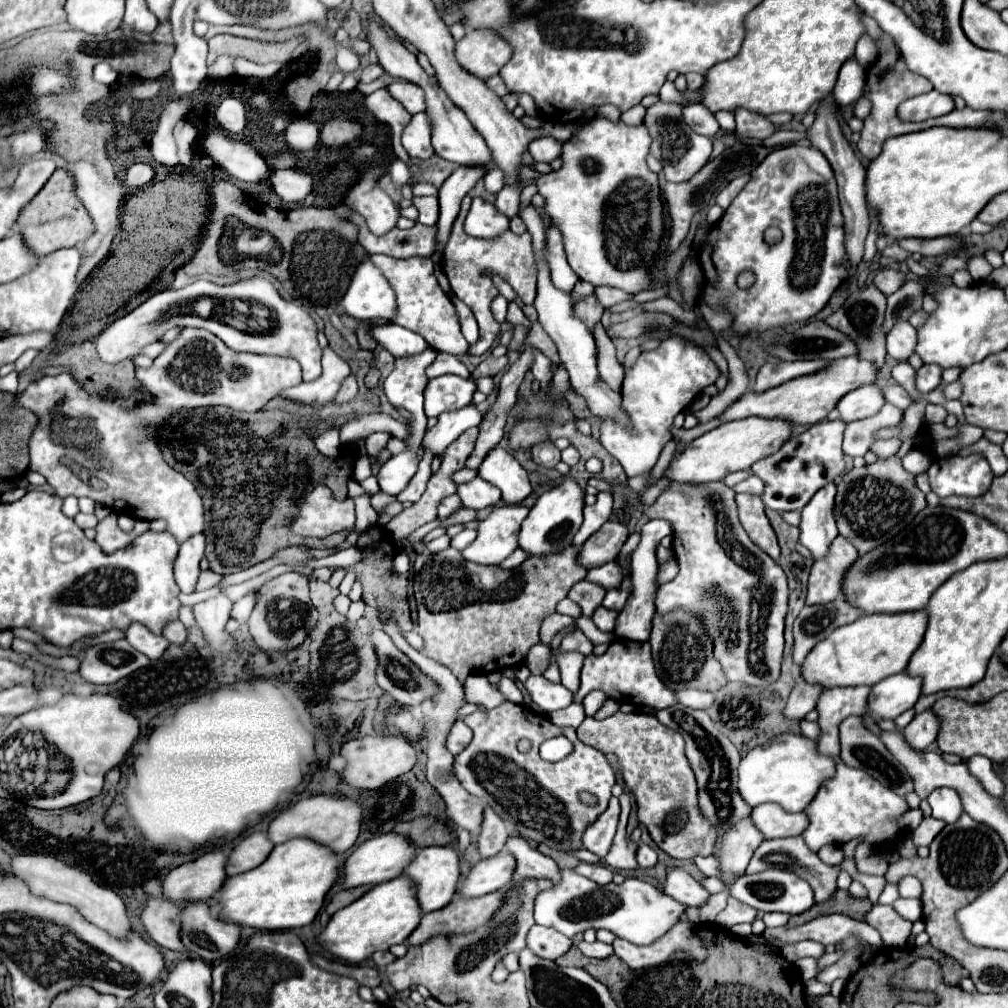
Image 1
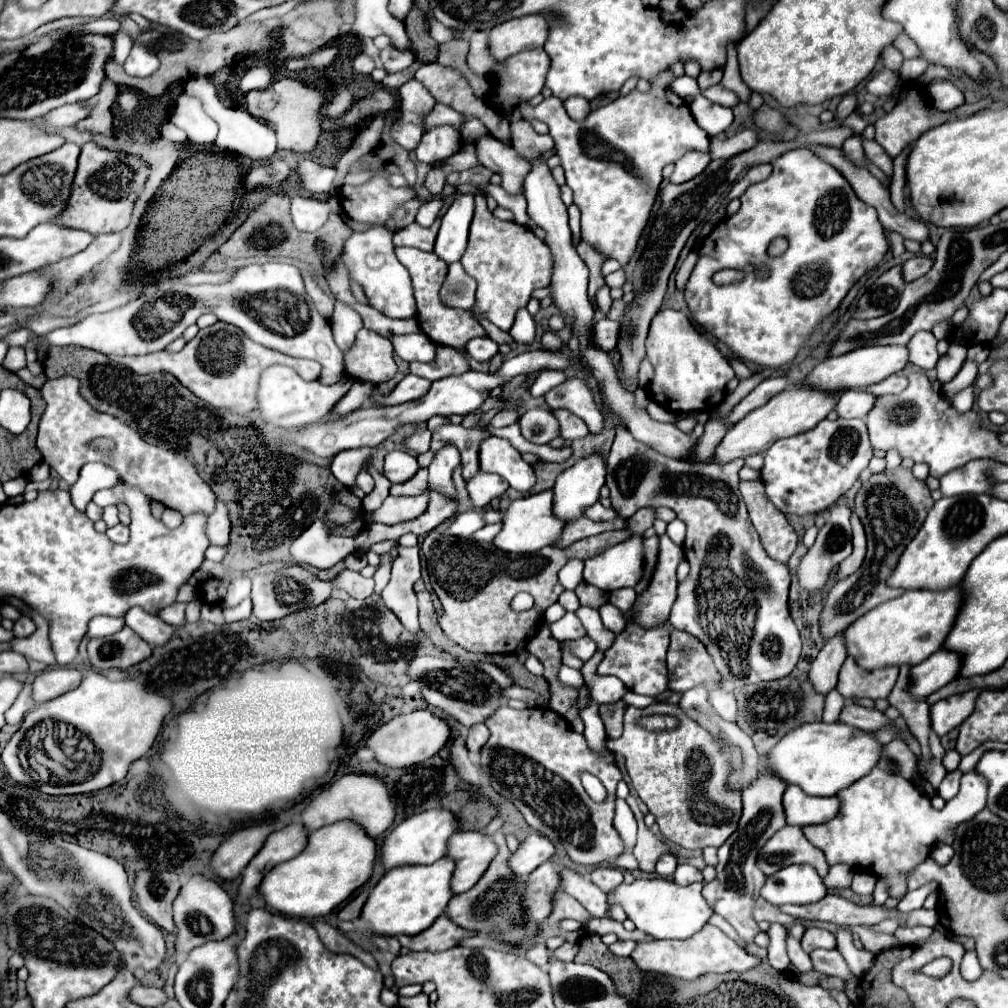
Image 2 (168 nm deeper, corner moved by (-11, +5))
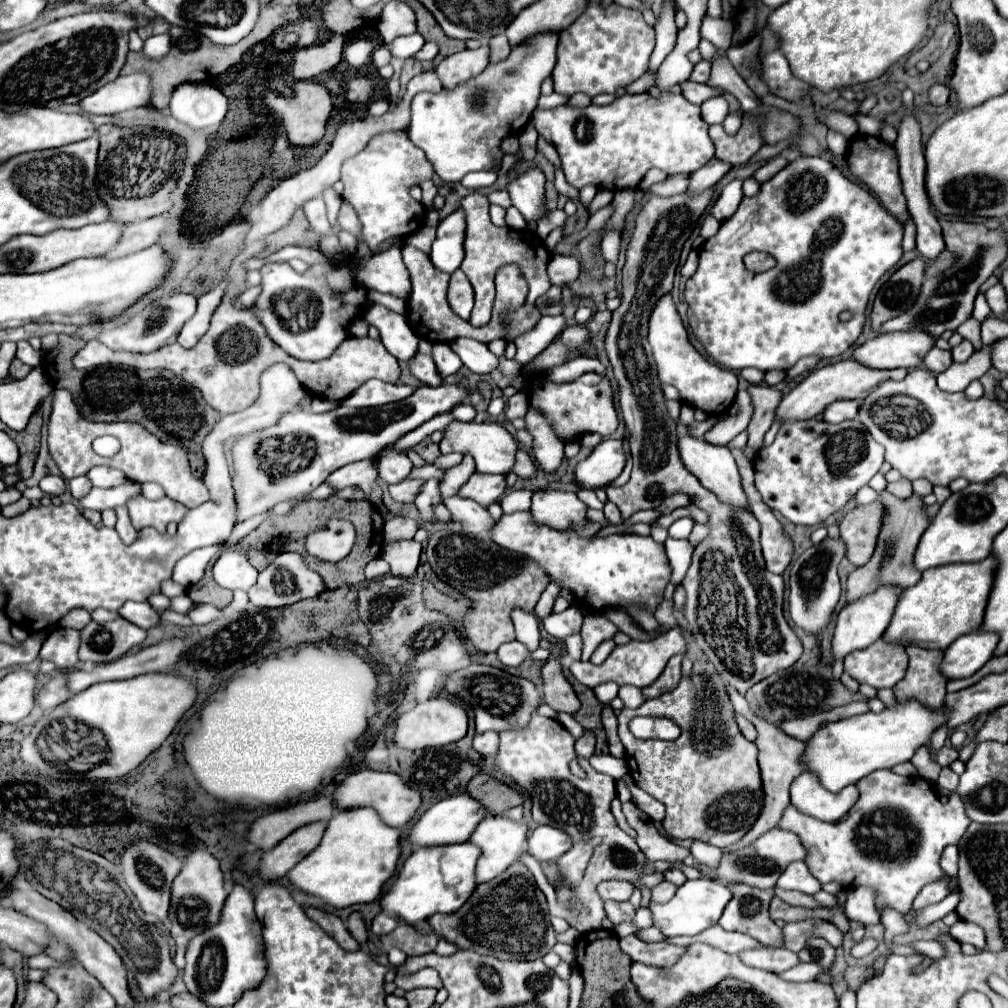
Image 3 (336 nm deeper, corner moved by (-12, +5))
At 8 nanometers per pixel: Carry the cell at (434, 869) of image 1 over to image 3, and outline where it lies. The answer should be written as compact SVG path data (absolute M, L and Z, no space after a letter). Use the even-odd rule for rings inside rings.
M488 816L482 820L470 838L482 850L476 868L478 882L488 882L514 862L520 862L520 856L528 852L526 836L528 826L508 816Z

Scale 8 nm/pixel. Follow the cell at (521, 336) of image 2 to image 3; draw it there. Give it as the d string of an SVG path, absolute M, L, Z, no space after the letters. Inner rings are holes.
M542 316L540 322L526 334L518 336L514 340L518 352L516 352L516 362L520 366L526 366L532 362L562 330L566 328L566 318L564 316Z

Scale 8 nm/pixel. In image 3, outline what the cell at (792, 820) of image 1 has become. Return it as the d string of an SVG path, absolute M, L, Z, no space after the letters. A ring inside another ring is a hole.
M810 772L800 774L792 782L792 788L790 788L792 804L800 812L814 816L822 822L840 820L852 808L852 804L856 804L858 796L860 796L860 792L854 784L842 788L836 794L828 792L826 788L822 788L820 780L816 780L816 776L812 776Z

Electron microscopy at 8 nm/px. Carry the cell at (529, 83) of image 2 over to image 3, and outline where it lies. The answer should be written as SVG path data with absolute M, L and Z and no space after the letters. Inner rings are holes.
M560 32L528 36L524 44L512 48L506 60L490 64L480 76L468 80L468 84L458 84L450 90L444 88L438 94L420 92L414 96L412 120L406 132L426 152L444 182L460 182L468 172L496 170L502 164L502 140L518 134L530 122L540 96L540 84L554 70L558 40Z

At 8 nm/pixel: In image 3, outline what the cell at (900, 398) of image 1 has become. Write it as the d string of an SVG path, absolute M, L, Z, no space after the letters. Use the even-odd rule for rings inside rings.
M852 358L836 362L836 364L828 364L824 368L810 372L810 376L806 376L796 388L792 388L788 394L784 394L784 398L776 410L776 418L782 422L816 418L818 414L824 412L824 408L828 404L832 404L836 400L864 400L864 396L868 396L872 392L872 388L878 388L878 384L882 384L884 380L902 380L906 374L908 374L906 368L872 370Z

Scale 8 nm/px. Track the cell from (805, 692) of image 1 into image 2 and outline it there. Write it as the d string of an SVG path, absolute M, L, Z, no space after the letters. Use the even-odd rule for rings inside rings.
M841 632L835 638L827 640L827 644L823 644L821 652L811 664L809 680L819 694L827 694L837 686L837 676L845 658L847 658L847 650L845 650L845 640Z

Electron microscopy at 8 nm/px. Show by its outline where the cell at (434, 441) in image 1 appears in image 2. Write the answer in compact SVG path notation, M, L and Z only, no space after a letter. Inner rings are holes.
M445 444L439 452L435 452L433 462L429 464L429 486L431 486L431 490L437 490L445 496L455 498L451 474L459 464L461 464L459 450L451 448L451 444Z

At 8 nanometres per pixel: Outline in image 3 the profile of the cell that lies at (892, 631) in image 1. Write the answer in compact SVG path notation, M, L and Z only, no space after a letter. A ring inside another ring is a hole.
M990 554L976 564L946 564L940 568L928 568L922 572L922 580L904 590L894 610L892 622L884 632L884 638L898 644L916 644L920 648L946 650L956 638L980 628L988 596L992 592L998 560Z

